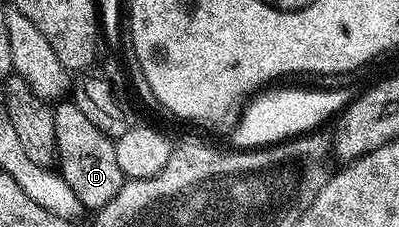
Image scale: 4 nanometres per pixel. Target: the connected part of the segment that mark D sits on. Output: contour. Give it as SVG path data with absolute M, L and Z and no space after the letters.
M73 103L54 106L54 130L56 131L57 171L69 183L73 195L83 204L84 210L98 211L121 191L125 180L121 166L117 164L117 151L112 138L106 137L89 120L81 107Z

